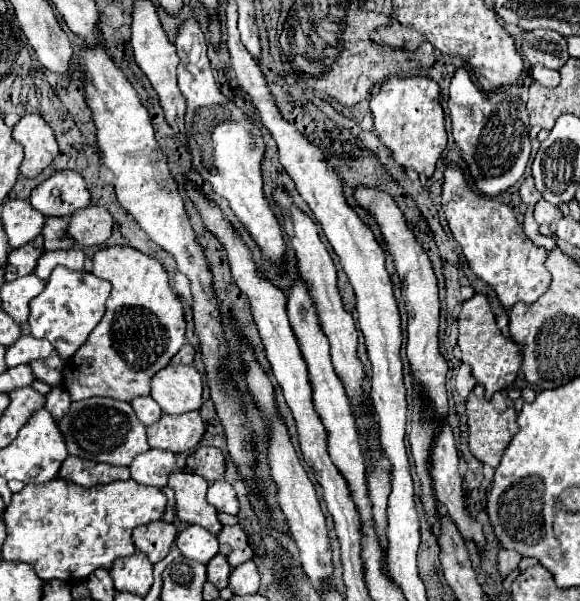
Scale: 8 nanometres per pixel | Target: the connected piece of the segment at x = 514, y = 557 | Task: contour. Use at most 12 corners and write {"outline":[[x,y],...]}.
{"outline":[[499,551],[499,571],[505,577],[515,569],[521,559],[521,553]]}

